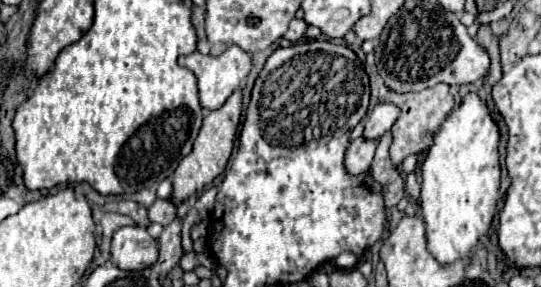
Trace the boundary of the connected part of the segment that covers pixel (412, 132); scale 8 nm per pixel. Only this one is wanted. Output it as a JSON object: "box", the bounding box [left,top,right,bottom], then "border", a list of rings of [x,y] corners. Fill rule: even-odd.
{"box":[386,83,456,165],"border":[[[444,83],[434,85],[430,89],[424,89],[420,93],[402,93],[402,95],[390,93],[386,97],[386,101],[392,101],[394,105],[400,107],[400,117],[396,119],[396,123],[392,127],[394,141],[390,147],[390,155],[392,155],[392,161],[396,165],[400,165],[412,153],[426,151],[432,145],[434,135],[438,133],[440,125],[444,123],[444,117],[448,117],[448,113],[452,113],[452,109],[456,107],[456,99],[450,95],[448,85],[444,85]]]}

